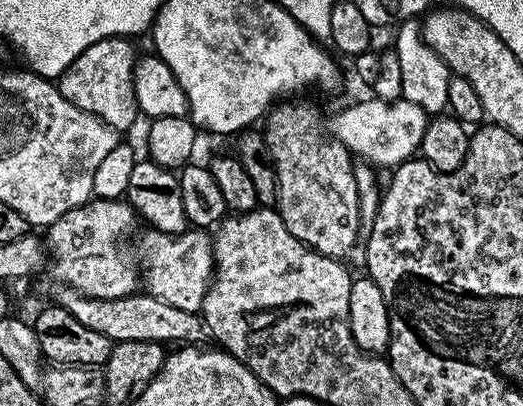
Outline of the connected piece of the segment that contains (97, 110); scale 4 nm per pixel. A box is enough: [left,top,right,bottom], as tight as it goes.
[58,38,138,130]

